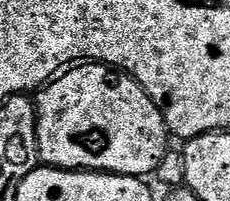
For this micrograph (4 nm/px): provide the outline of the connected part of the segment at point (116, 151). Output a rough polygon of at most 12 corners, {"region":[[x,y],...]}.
{"region":[[77,64],[36,95],[51,168],[149,176],[161,109],[112,66]]}

